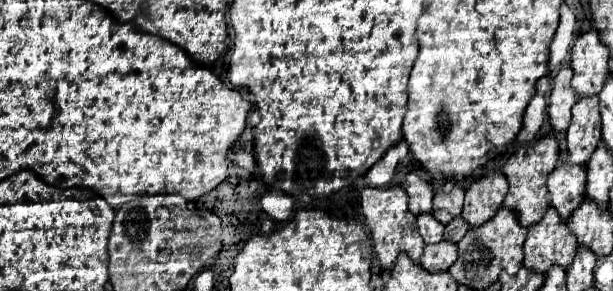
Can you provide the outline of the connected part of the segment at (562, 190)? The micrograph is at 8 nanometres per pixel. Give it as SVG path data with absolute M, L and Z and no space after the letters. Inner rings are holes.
M562 164L548 178L550 206L560 214L562 222L584 202L586 192L586 170L582 166Z

